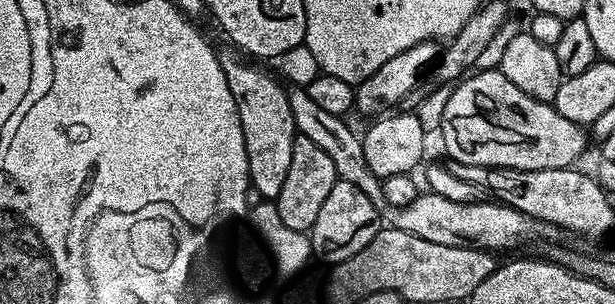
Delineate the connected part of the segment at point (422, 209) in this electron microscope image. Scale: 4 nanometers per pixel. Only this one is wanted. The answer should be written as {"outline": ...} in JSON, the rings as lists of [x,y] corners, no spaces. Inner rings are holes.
{"outline":[[[290,86],[286,95],[292,108],[295,131],[308,136],[312,144],[324,148],[324,152],[328,152],[328,157],[332,159],[332,164],[336,164],[339,179],[348,184],[356,184],[356,188],[360,188],[360,192],[364,192],[368,200],[381,208],[380,217],[383,223],[389,224],[393,229],[412,232],[424,240],[432,240],[432,244],[472,246],[475,250],[491,252],[499,252],[498,250],[508,246],[518,246],[529,238],[550,238],[556,234],[552,223],[526,215],[502,200],[456,204],[456,200],[444,200],[444,196],[420,192],[416,200],[412,200],[412,204],[387,205],[380,179],[374,175],[372,168],[368,168],[368,160],[364,160],[362,139],[357,133],[354,135],[353,128],[346,123],[347,119],[332,116],[332,112],[318,107],[303,87]]]}

